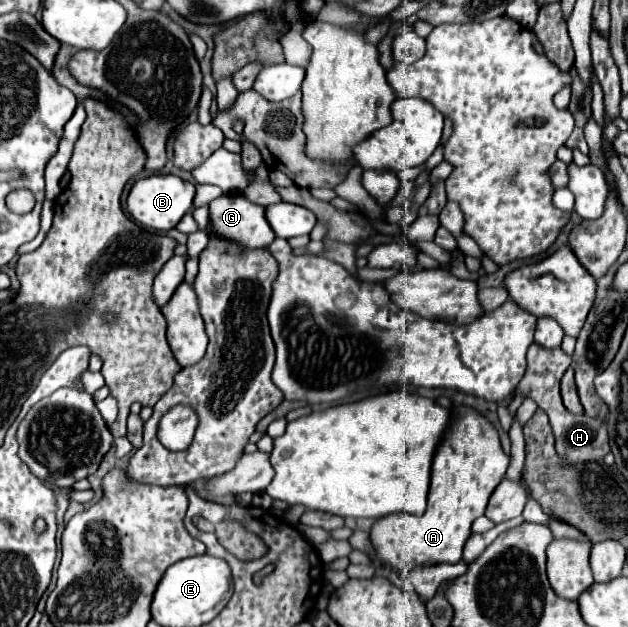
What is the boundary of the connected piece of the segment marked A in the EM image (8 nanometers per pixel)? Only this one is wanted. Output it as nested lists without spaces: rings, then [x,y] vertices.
[[[455,409],[451,429],[435,455],[427,511],[421,517],[387,515],[377,519],[369,533],[375,559],[399,577],[407,577],[417,567],[459,563],[463,559],[465,541],[471,535],[471,525],[485,513],[487,501],[497,483],[505,477],[507,467],[509,455],[501,449],[495,427],[473,409]]]

